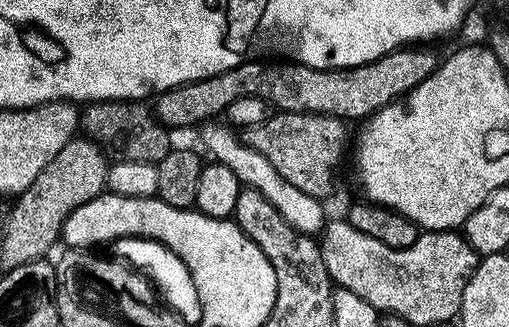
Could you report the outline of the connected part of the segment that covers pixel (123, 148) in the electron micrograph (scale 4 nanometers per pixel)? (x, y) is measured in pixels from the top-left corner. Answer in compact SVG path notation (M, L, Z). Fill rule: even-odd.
M107 100L87 105L80 118L80 127L87 139L116 160L150 162L158 166L174 151L173 133L157 120L155 111L144 102Z

